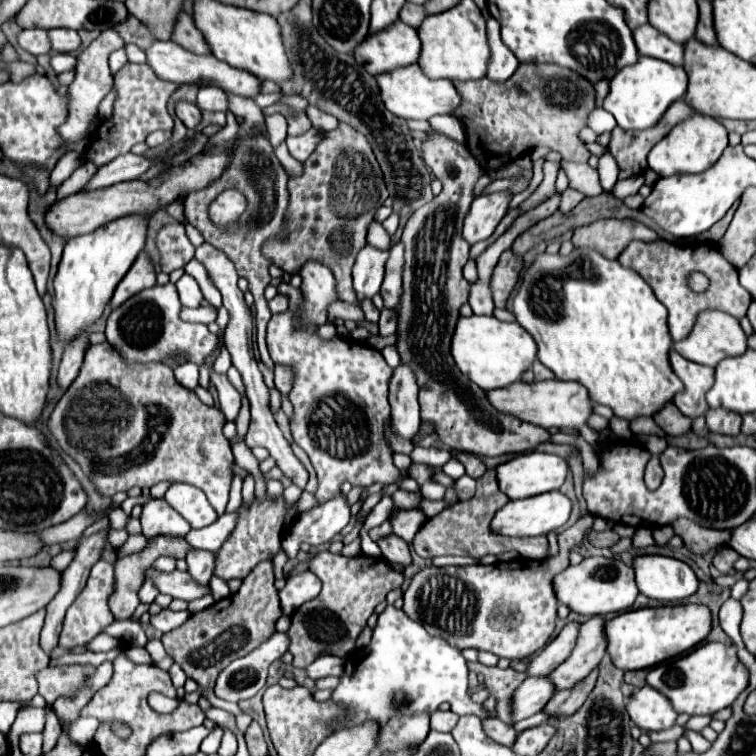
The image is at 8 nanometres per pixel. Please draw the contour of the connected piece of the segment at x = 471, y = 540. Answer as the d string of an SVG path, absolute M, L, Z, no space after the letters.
M489 468L481 476L481 480L477 480L477 492L475 492L475 496L471 500L457 502L455 506L445 508L443 512L439 512L435 518L429 518L429 522L425 522L421 526L421 530L413 538L413 550L419 556L423 556L423 558L433 558L433 556L441 556L441 554L481 558L485 554L497 556L497 554L515 550L515 552L519 552L525 558L543 560L545 554L547 554L547 538L545 536L509 538L509 536L501 536L501 534L497 534L497 532L491 530L493 514L497 510L501 510L507 502L509 502L509 498L499 490L495 468Z

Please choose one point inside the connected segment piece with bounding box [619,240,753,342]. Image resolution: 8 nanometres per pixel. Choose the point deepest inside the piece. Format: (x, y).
(664, 266)

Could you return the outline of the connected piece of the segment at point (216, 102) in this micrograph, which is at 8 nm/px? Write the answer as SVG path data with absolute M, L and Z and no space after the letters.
M203 86L197 92L197 106L207 112L215 112L215 110L227 112L227 96L217 86Z

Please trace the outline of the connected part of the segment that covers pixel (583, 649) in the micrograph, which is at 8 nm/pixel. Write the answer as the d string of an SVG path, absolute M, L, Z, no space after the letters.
M593 616L579 626L577 644L571 656L561 666L557 666L549 676L551 684L555 686L555 692L573 688L577 682L585 680L589 672L597 668L597 664L605 656L605 638L601 630L603 624L603 618Z

